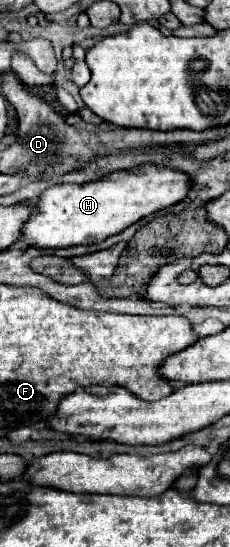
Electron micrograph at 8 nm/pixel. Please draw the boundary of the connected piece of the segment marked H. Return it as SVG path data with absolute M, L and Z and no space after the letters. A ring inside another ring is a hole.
M139 165L127 171L127 179L99 179L83 185L53 185L35 203L37 213L23 227L21 241L31 241L41 249L59 249L69 245L101 243L111 235L121 233L129 225L155 211L167 209L187 197L193 177L175 169L159 165Z

